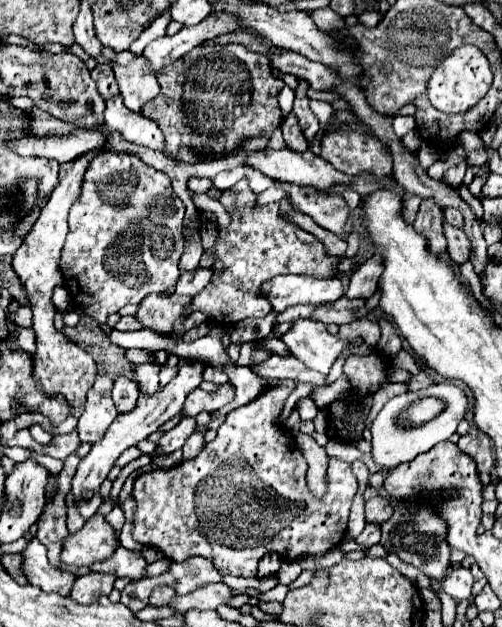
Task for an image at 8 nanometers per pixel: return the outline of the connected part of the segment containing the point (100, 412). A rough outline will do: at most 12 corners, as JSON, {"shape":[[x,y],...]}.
{"shape":[[89,389],[77,425],[79,439],[93,445],[117,409],[111,395]]}

